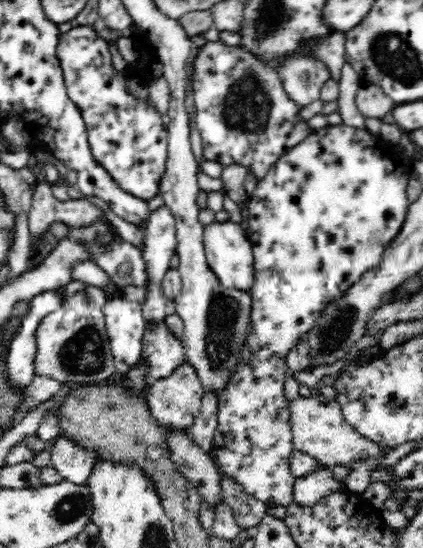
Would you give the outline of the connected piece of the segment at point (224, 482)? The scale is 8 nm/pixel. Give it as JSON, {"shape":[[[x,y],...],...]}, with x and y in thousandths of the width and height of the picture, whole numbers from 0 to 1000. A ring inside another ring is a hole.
{"shape":[[[508,845],[520,865],[518,883],[527,901],[530,918],[539,920],[553,934],[563,958],[572,964],[610,958],[617,943],[631,934],[626,916],[610,914],[577,894],[577,887],[539,869],[530,869],[522,852]]]}

